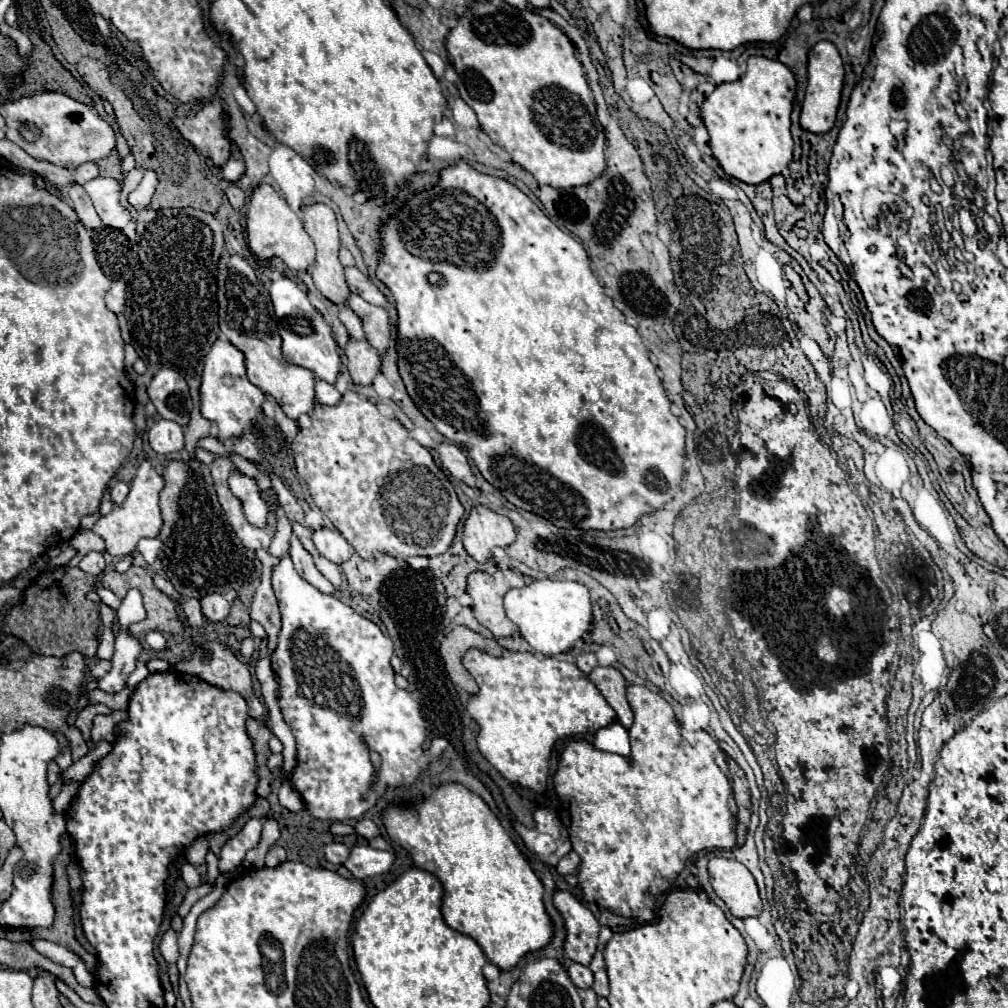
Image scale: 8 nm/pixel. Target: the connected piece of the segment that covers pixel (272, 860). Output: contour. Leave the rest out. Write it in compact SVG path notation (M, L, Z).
M272 846L270 850L268 850L268 854L266 854L266 866L278 866L280 862L286 862L286 850L282 848L282 846Z

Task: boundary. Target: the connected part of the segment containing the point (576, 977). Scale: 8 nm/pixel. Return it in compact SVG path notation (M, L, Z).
M566 962L566 970L568 970L568 976L576 988L590 988L592 986L594 978L592 978L590 968L586 968L578 962Z

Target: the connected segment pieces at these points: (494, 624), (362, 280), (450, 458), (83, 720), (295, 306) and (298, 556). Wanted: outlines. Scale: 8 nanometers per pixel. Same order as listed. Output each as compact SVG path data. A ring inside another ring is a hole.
M478 570L468 576L466 592L472 596L472 612L476 620L498 638L516 634L516 624L504 614L502 596L510 588L520 586L524 586L524 576L514 570L498 570L496 574Z
M354 266L350 268L344 268L344 274L346 274L346 282L348 282L348 288L362 296L366 302L374 304L374 306L386 306L386 298L382 292L378 292L378 288Z
M442 442L438 448L436 448L438 456L440 456L440 462L442 466L456 478L456 480L462 480L464 484L468 486L474 486L476 480L474 480L474 474L470 470L470 464L466 460L466 454L454 446L454 444L448 444L448 442Z
M88 704L80 714L78 714L78 718L76 718L76 728L82 732L82 736L86 738L86 740L90 740L90 730L92 730L92 720L94 720L94 716L96 714L110 714L112 710L108 708L108 706L104 706L104 704Z
M278 278L270 286L270 298L274 304L274 314L278 316L276 324L278 324L278 332L282 336L284 360L314 372L316 378L326 380L328 384L334 384L338 370L340 370L340 354L336 350L336 342L330 336L330 326L312 308L306 292L290 278Z
M292 534L292 538L290 538L290 558L292 558L298 574L300 574L306 582L310 582L312 586L316 586L316 588L318 588L320 592L324 592L324 594L332 594L332 592L334 592L334 586L318 572L318 568L314 566L312 554L302 546L302 542L298 540L296 534Z

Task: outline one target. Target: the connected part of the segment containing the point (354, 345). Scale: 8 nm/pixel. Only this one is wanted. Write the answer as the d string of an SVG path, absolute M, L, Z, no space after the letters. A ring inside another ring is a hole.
M356 338L348 340L344 352L354 384L372 384L372 378L380 372L380 354L366 340Z

